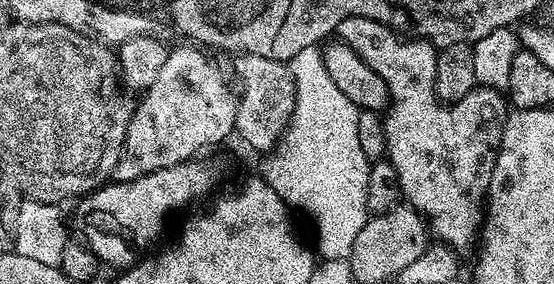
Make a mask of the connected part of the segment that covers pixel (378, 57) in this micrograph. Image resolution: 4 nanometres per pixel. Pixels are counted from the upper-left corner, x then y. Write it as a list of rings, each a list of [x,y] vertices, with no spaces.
[[[370,18],[343,20],[343,24],[337,26],[335,34],[340,41],[357,52],[363,63],[373,72],[377,72],[387,84],[389,104],[383,114],[385,153],[388,162],[395,164],[395,172],[399,172],[402,199],[421,213],[430,235],[438,243],[464,252],[472,242],[474,245],[478,241],[481,224],[485,221],[485,207],[491,176],[497,163],[497,150],[501,146],[505,120],[511,113],[506,95],[502,91],[492,90],[489,86],[477,86],[457,102],[446,104],[436,94],[438,47],[432,46],[424,38],[402,36],[393,27]]]

